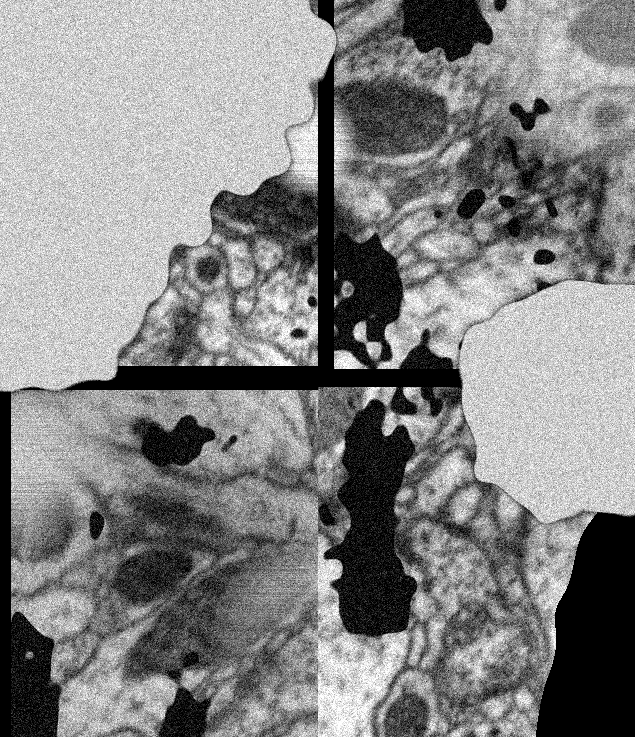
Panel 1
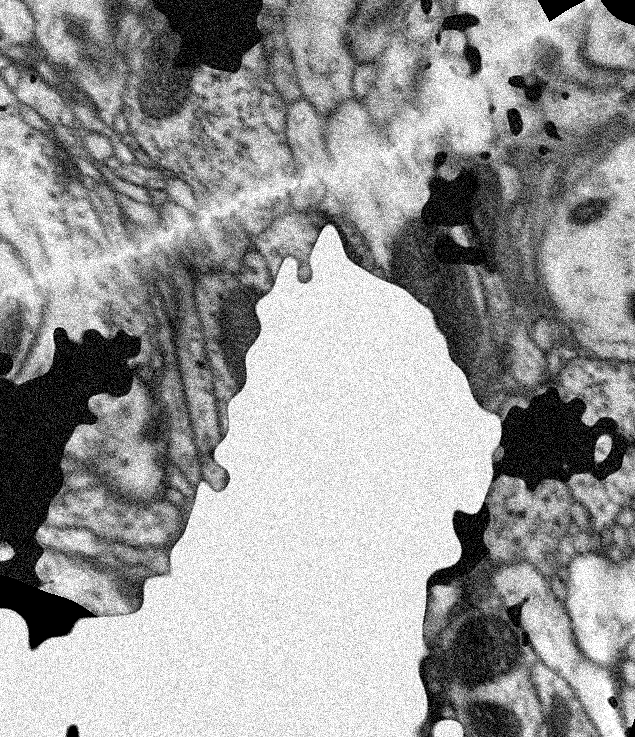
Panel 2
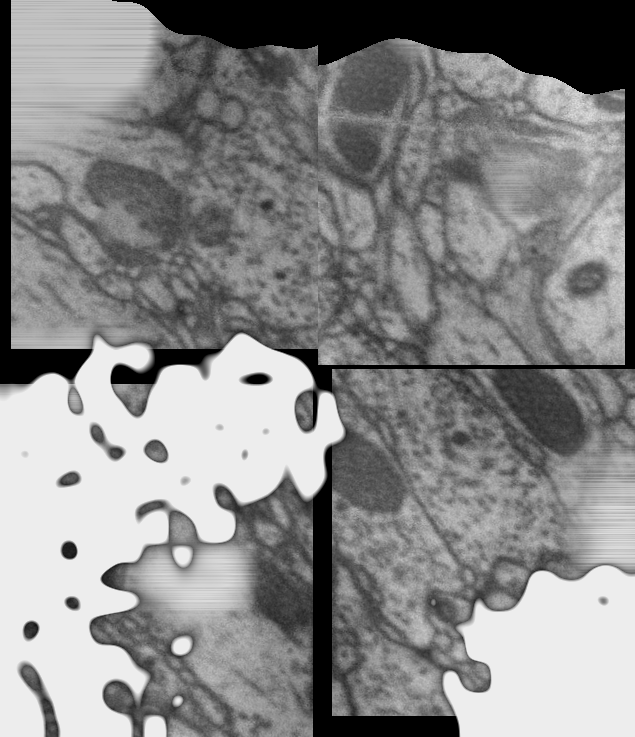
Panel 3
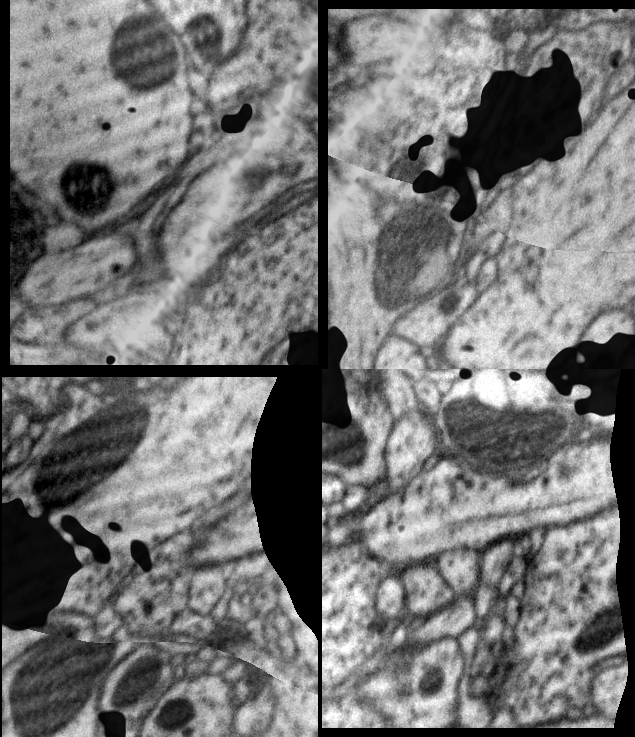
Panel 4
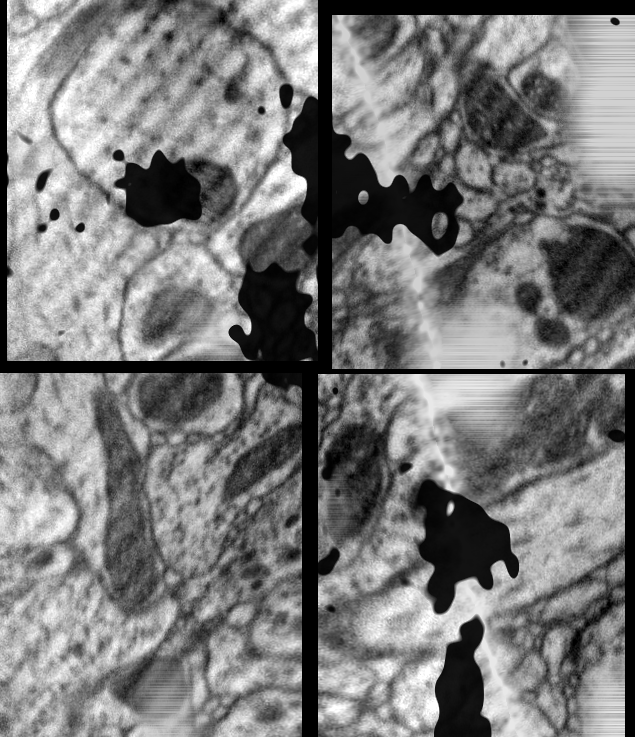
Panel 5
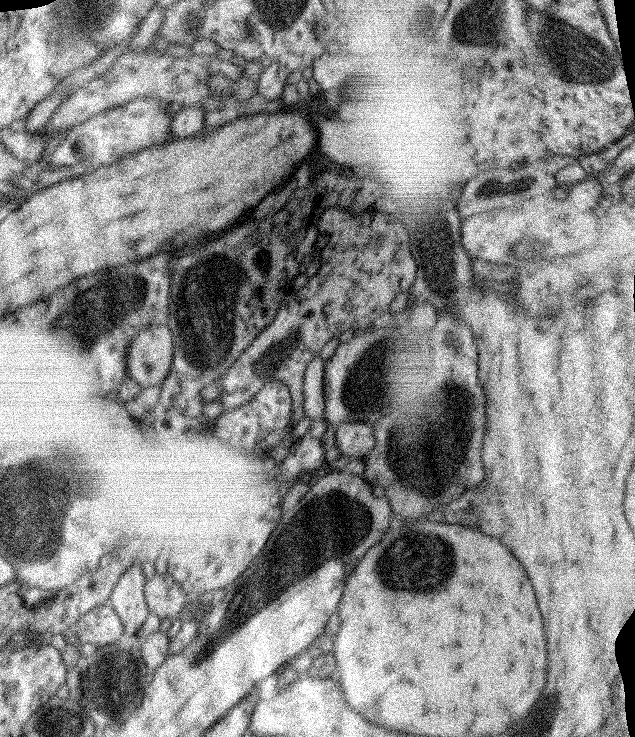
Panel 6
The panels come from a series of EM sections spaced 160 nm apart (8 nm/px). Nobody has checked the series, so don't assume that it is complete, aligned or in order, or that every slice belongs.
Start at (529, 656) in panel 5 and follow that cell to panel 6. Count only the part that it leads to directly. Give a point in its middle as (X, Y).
(25, 147)

